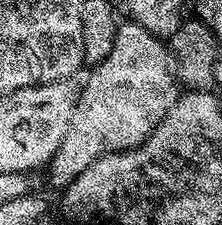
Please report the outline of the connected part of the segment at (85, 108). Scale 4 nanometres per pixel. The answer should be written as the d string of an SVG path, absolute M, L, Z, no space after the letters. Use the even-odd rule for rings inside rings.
M131 21L117 26L114 47L106 53L106 61L95 64L89 71L92 72L84 87L82 83L79 88L66 137L46 167L57 189L67 187L99 155L142 145L182 94L165 40Z

